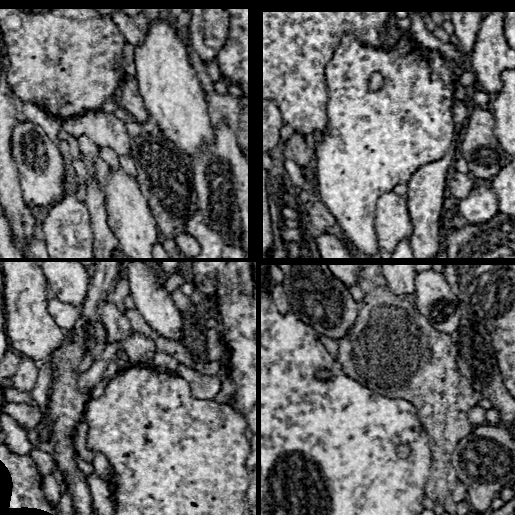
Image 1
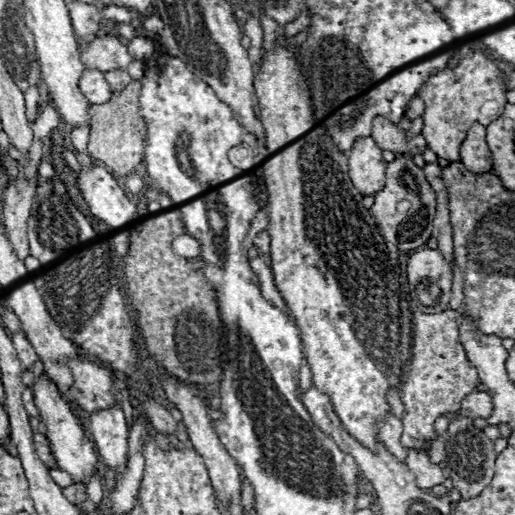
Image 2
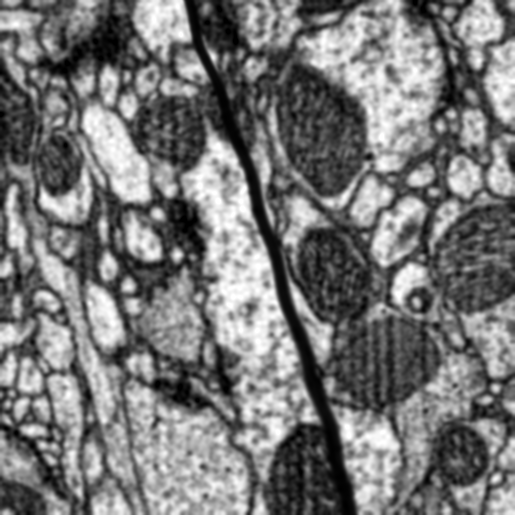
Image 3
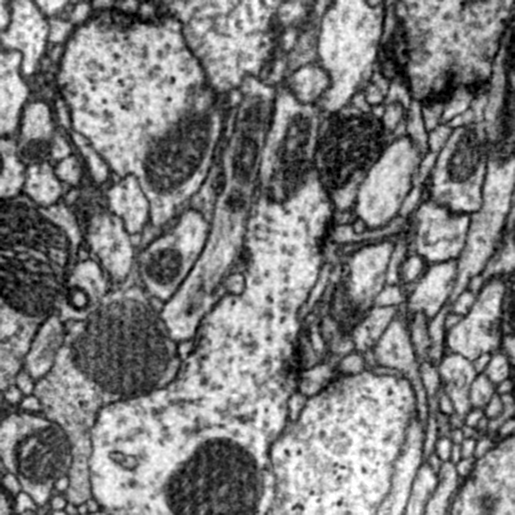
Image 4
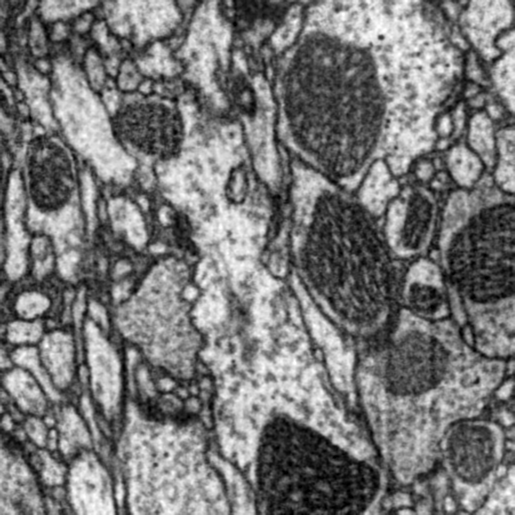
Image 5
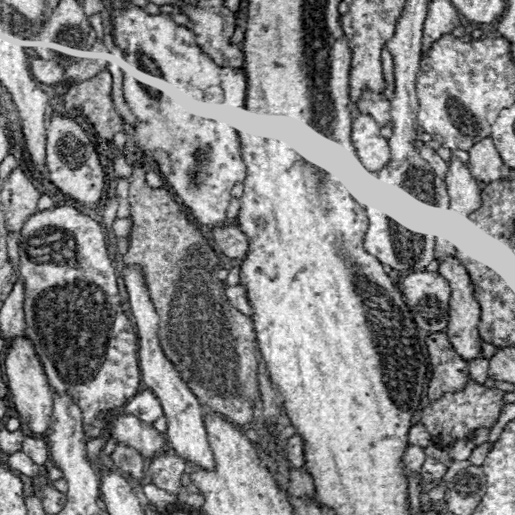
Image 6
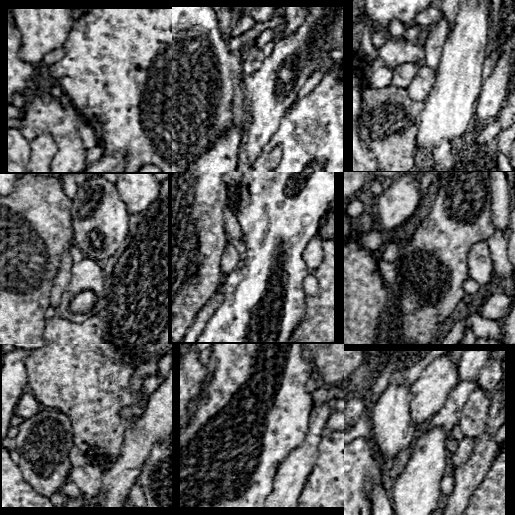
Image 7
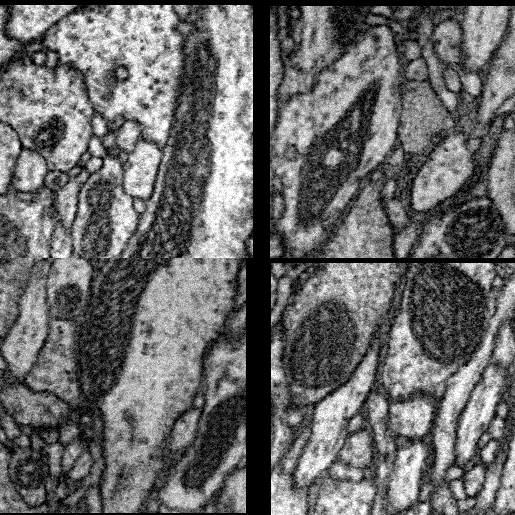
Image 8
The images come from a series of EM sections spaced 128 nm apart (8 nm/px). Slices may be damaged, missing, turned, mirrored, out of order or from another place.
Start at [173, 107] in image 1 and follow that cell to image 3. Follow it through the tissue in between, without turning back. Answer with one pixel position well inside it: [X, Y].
[168, 15]

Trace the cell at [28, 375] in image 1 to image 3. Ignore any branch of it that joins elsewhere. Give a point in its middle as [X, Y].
[41, 408]

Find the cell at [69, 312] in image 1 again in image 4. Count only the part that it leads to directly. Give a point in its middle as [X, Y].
[461, 306]

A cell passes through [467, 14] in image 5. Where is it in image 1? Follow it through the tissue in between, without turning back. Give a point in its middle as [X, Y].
[491, 55]

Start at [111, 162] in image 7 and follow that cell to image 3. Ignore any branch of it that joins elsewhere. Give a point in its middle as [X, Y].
[424, 175]

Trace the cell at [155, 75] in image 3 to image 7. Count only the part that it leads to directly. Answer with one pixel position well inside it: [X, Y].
[401, 76]

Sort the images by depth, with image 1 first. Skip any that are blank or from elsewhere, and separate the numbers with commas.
1, 4, 3, 5, 7, 2, 8, 6

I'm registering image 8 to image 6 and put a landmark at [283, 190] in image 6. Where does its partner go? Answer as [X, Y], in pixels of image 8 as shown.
[221, 186]

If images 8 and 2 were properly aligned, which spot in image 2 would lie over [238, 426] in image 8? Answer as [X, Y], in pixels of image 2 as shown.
[261, 421]

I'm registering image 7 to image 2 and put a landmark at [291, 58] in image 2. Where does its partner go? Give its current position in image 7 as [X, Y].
[225, 59]

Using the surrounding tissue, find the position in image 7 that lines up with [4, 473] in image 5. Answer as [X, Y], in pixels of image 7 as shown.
[500, 481]

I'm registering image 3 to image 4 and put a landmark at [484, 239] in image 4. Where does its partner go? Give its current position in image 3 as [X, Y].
[37, 237]

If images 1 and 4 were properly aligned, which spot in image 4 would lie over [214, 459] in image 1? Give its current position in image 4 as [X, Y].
[298, 455]

